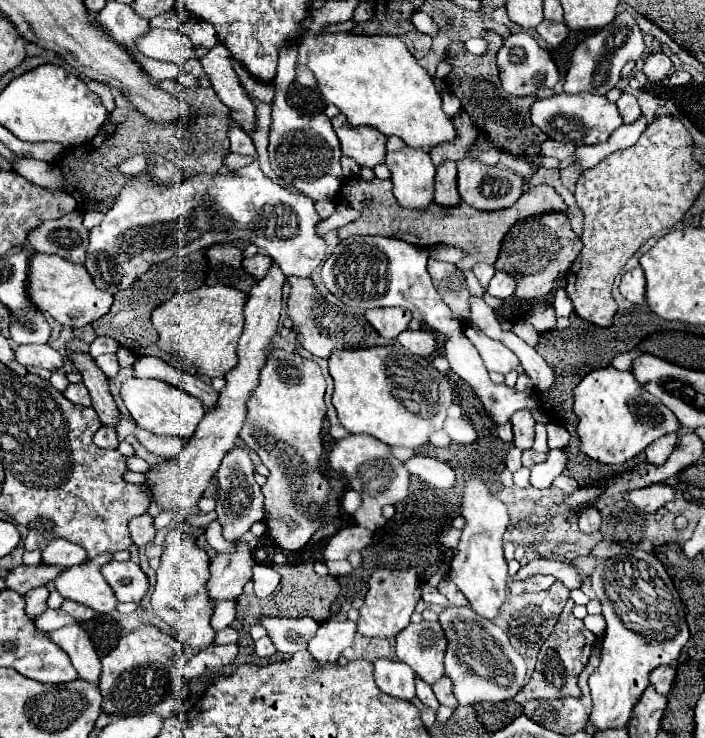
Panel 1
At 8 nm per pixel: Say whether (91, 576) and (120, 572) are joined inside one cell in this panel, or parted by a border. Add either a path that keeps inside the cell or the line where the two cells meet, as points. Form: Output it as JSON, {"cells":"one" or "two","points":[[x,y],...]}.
{"cells":"two","points":[[112,560],[101,567],[101,573],[107,580],[107,583],[109,583],[109,587],[113,590],[118,603]]}

